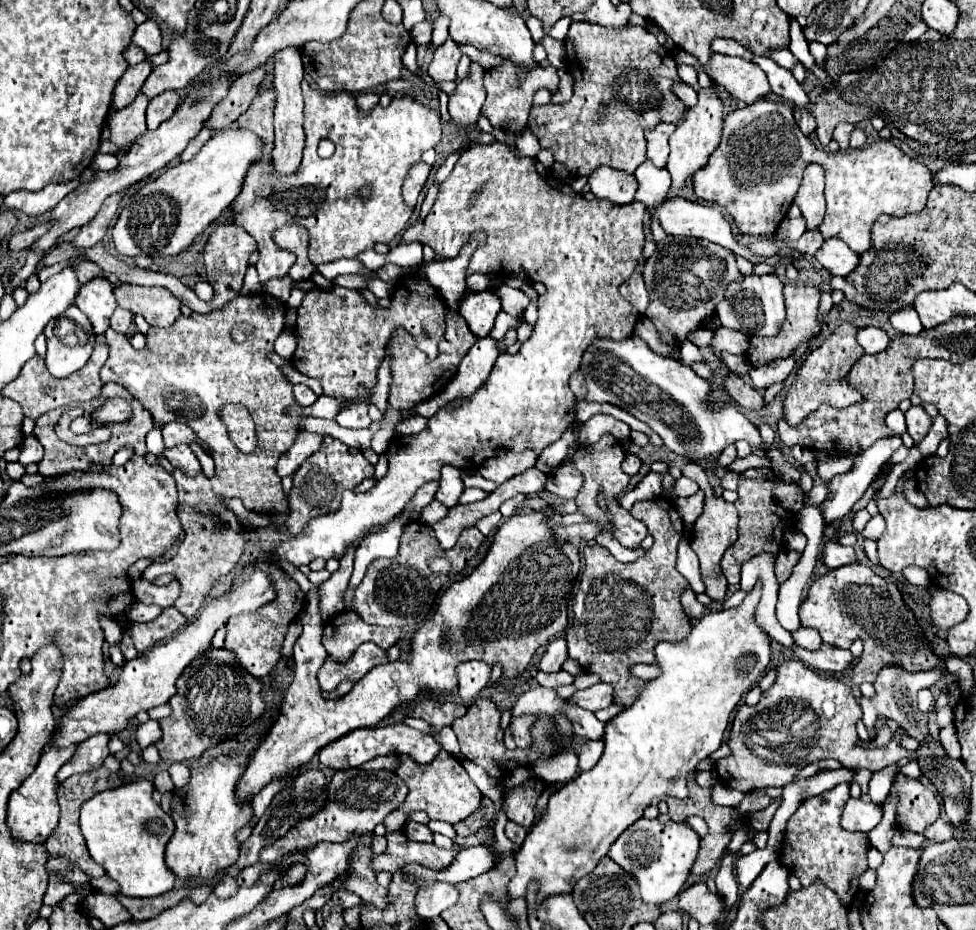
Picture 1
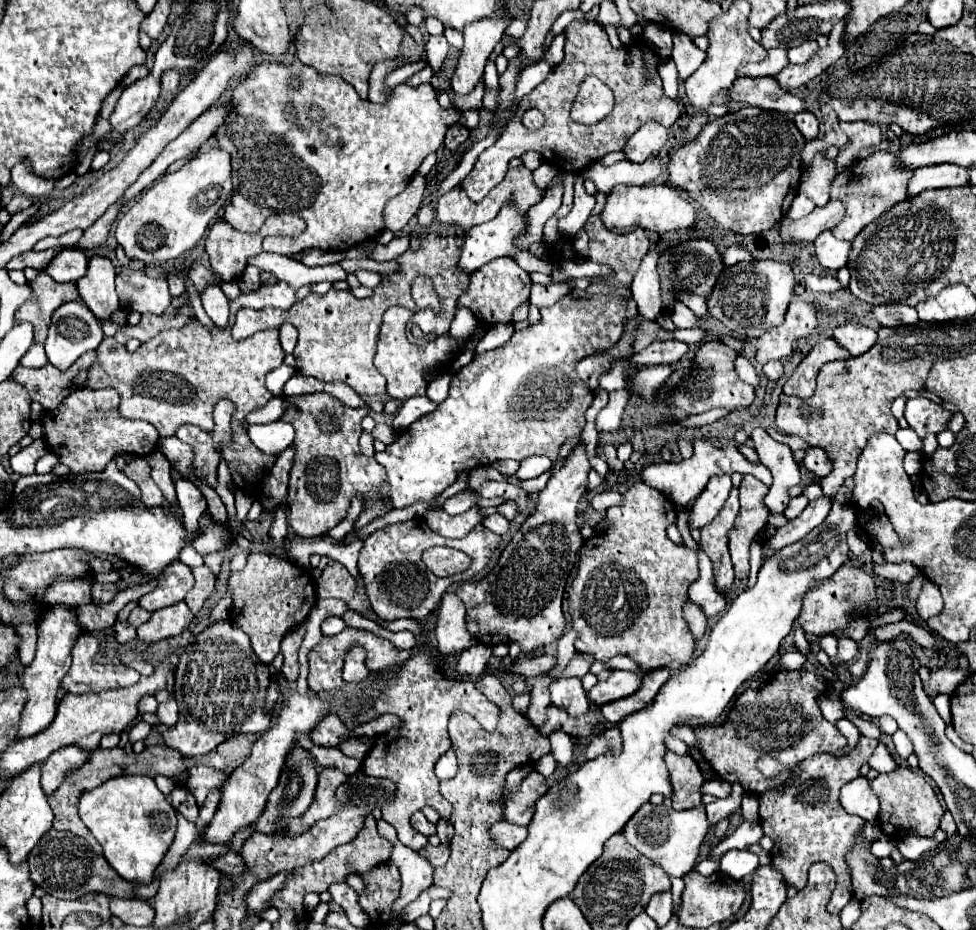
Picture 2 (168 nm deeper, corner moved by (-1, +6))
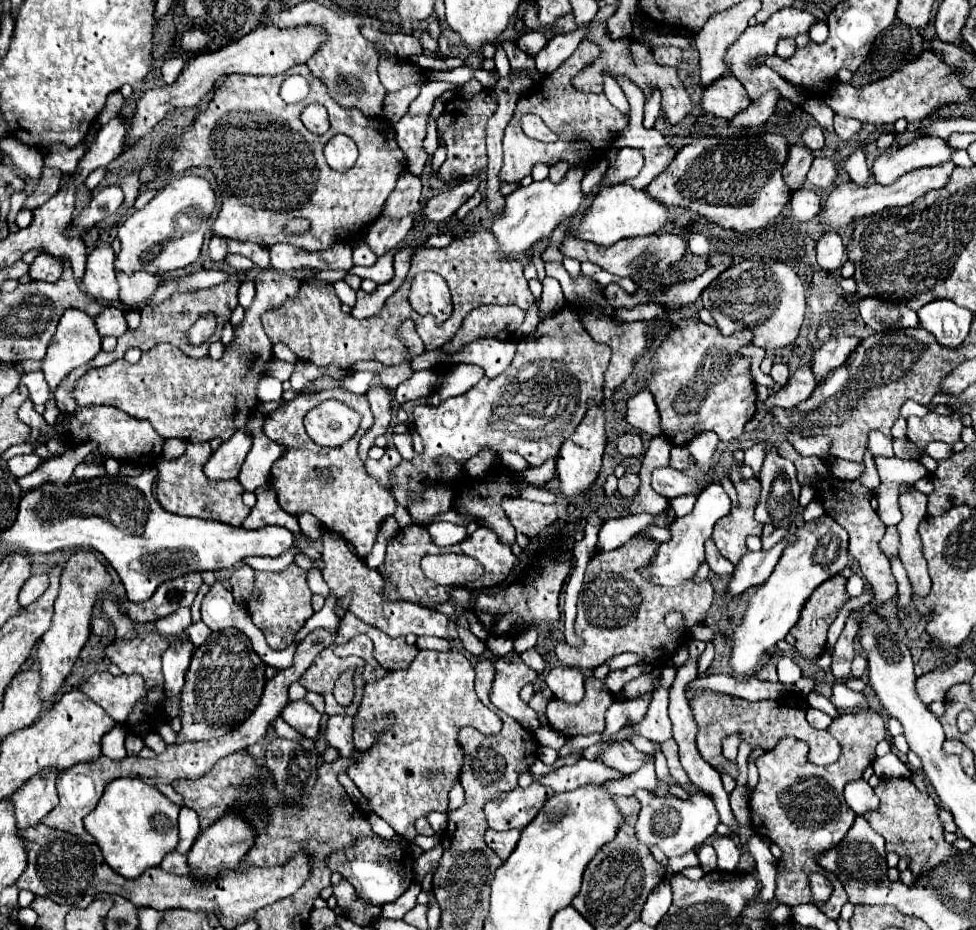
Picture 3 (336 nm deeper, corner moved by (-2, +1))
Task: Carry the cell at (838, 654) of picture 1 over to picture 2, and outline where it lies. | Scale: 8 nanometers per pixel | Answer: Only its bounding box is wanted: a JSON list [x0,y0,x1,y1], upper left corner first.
[838,638,860,662]

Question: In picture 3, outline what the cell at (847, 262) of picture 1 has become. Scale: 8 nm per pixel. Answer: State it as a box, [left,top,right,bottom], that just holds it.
[817,231,847,273]

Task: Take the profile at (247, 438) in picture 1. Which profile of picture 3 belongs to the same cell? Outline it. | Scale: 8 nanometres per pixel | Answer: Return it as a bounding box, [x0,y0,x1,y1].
[157,443,249,527]

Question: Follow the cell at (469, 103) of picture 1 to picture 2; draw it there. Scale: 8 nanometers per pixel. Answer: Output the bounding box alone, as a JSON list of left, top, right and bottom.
[452,8,510,94]

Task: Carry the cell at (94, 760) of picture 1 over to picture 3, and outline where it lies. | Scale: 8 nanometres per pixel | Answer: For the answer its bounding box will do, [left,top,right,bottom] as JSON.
[9,769,59,829]

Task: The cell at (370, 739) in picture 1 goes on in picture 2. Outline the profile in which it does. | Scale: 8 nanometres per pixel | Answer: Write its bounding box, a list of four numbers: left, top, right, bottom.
[310,714,348,746]

